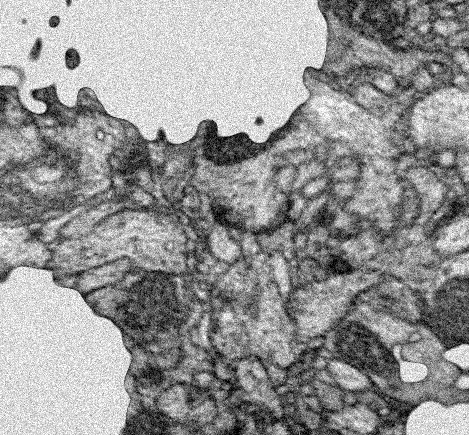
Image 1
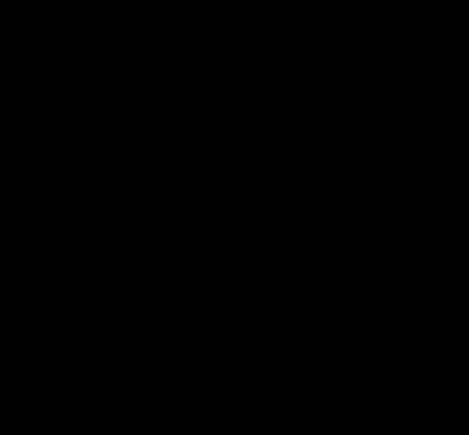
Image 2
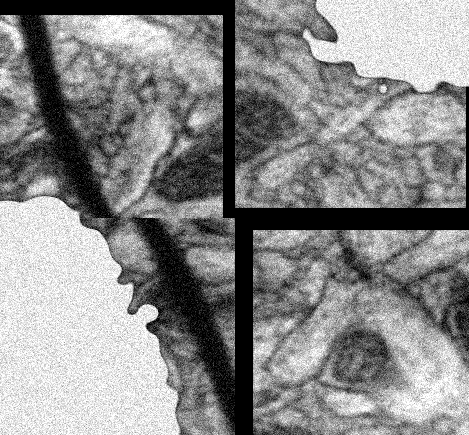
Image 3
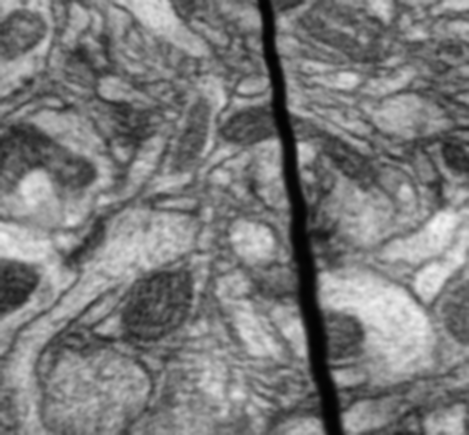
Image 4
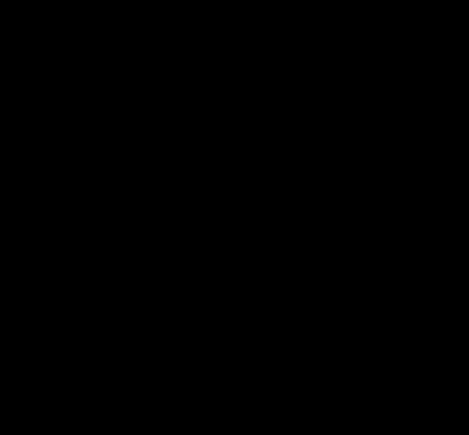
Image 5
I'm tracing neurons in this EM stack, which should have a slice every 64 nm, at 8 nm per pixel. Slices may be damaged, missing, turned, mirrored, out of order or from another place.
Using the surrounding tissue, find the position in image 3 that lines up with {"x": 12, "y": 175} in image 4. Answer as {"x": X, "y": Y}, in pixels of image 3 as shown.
{"x": 25, "y": 180}

